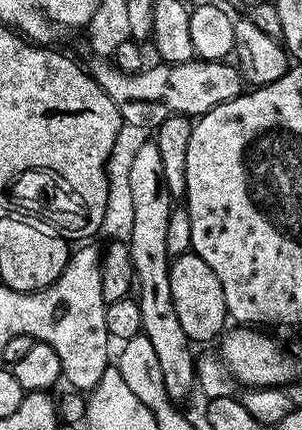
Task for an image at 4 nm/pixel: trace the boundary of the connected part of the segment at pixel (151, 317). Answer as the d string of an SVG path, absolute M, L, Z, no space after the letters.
M147 141L139 145L139 153L131 160L131 198L134 202L135 221L131 224L131 261L135 280L135 298L139 313L143 313L141 334L151 341L155 349L155 358L159 361L159 370L163 373L163 385L174 401L182 401L195 391L197 364L194 344L183 333L179 317L175 314L175 301L171 301L171 277L167 253L167 225L175 208L174 196L165 188L163 177L163 157L159 157L156 142Z

